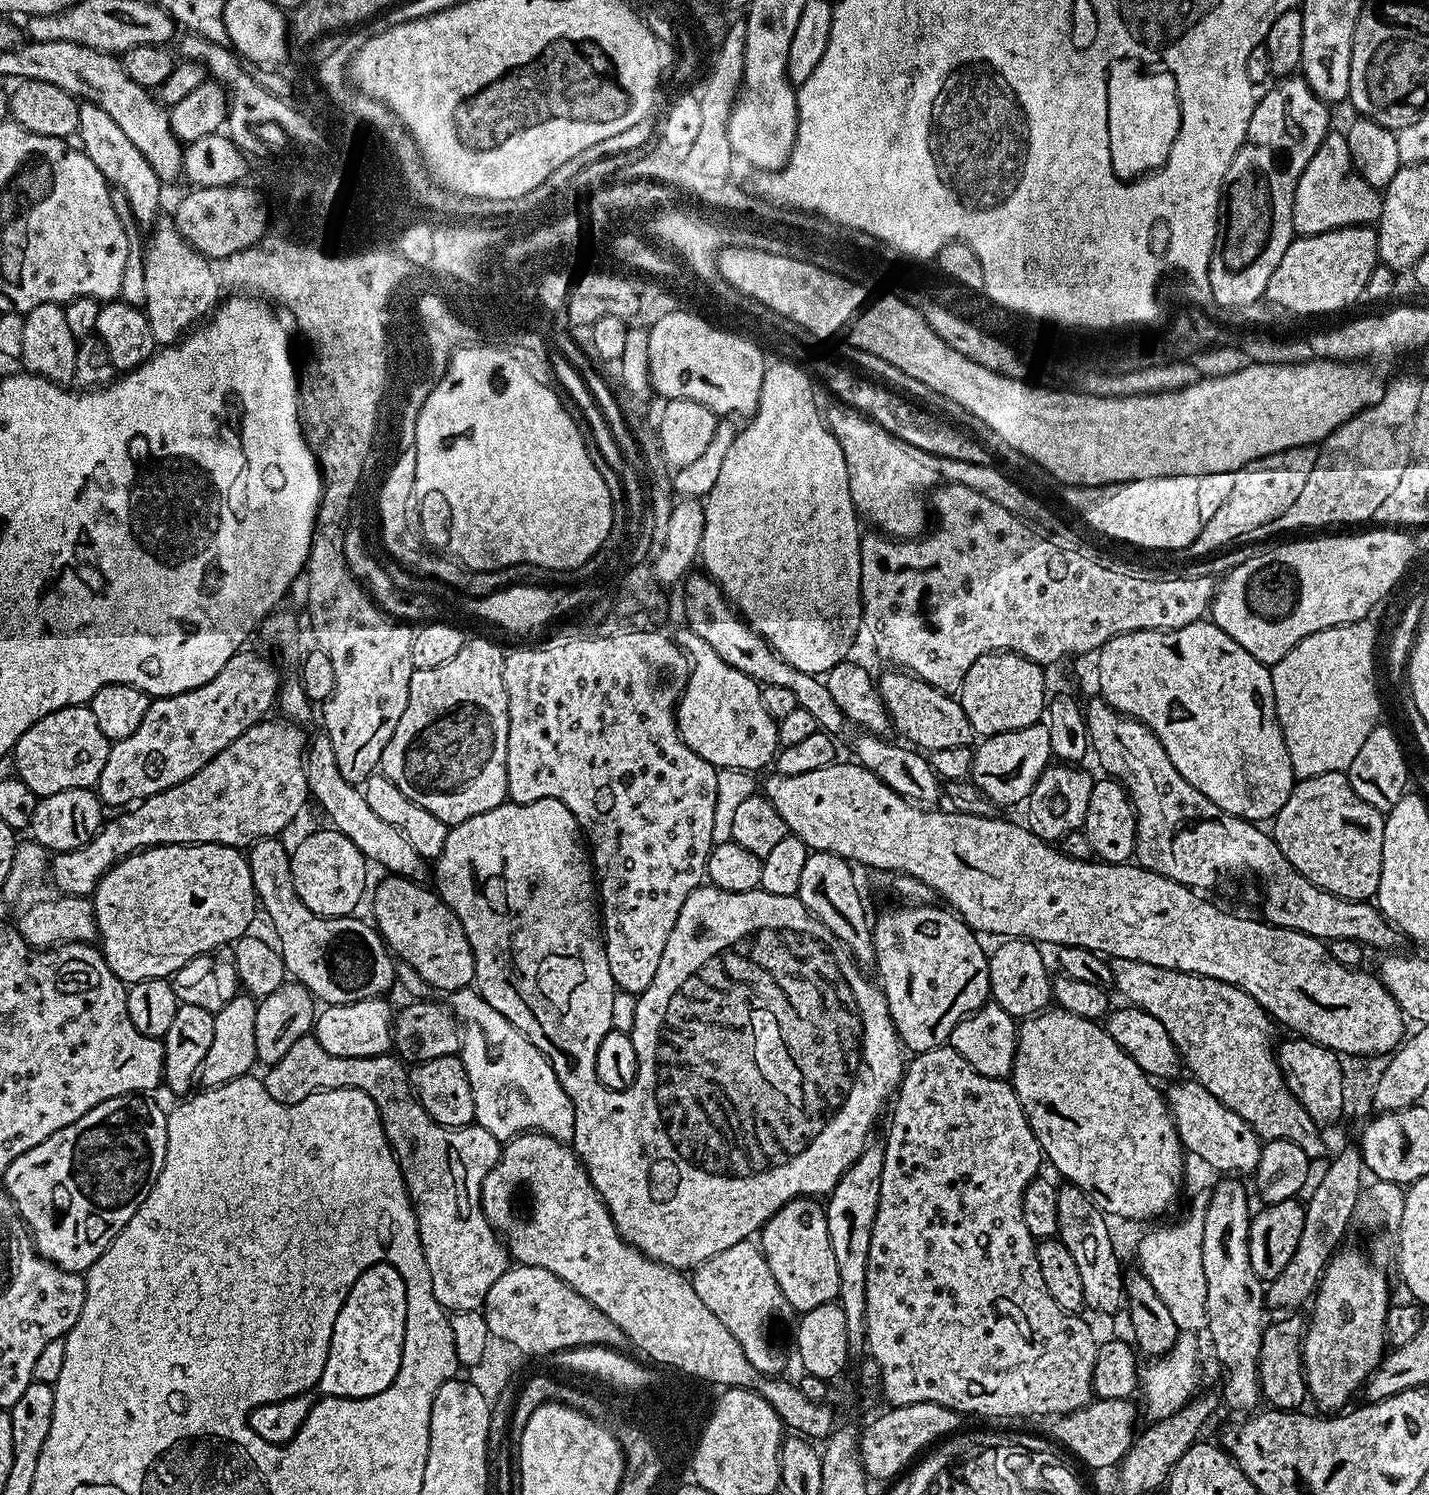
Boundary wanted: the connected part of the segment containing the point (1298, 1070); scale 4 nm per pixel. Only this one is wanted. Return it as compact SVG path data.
M1291 1038L1284 1045L1275 1049L1276 1060L1280 1063L1280 1072L1284 1076L1286 1086L1293 1094L1296 1095L1296 1100L1303 1106L1309 1118L1314 1123L1321 1126L1332 1126L1337 1123L1339 1117L1345 1115L1343 1110L1343 1068L1340 1065L1341 1057L1337 1053L1331 1052L1326 1046L1315 1044L1312 1040L1303 1038Z

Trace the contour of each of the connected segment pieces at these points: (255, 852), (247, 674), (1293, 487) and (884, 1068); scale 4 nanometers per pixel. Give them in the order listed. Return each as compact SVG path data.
M266 836L251 845L246 855L256 899L272 923L285 973L308 989L317 1001L324 1000L320 1002L325 1005L349 1004L388 994L384 992L397 983L397 961L383 936L367 919L359 920L359 915L319 916L308 909L298 898L298 890L294 890L290 848L282 841Z
M248 651L236 652L230 662L226 662L226 666L222 666L222 670L218 670L218 674L210 678L210 682L177 696L161 696L149 703L146 718L142 718L138 730L134 730L130 738L115 741L108 749L106 766L102 766L100 780L95 786L95 791L105 805L139 802L170 786L178 786L178 782L186 782L186 778L198 774L198 770L202 770L206 762L226 750L226 746L230 746L234 738L241 736L250 726L259 724L271 713L268 712L271 708L273 711L278 700L282 676L276 673L275 666L266 657L255 656Z
M1315 447L1290 448L1253 460L1252 463L1236 470L1231 477L1230 494L1210 520L1204 522L1194 542L1183 549L1188 560L1203 559L1215 551L1235 543L1256 528L1263 529L1270 521L1277 520L1298 500L1306 486L1310 471L1317 461Z
M542 798L529 804L513 804L505 802L499 804L494 810L486 810L486 814L474 814L474 818L466 818L466 822L454 824L449 827L446 846L442 846L442 854L437 856L434 861L434 880L436 876L435 891L441 900L447 904L448 909L460 920L462 930L470 942L470 950L474 954L474 966L476 967L476 978L474 987L479 992L481 998L490 1002L498 1014L505 1016L515 1028L519 1028L521 1034L527 1038L550 1062L558 1082L562 1082L562 1090L572 1099L574 1106L574 1138L570 1141L570 1147L580 1160L580 1165L586 1170L594 1190L604 1200L608 1207L608 1212L612 1216L612 1221L620 1236L627 1244L633 1244L634 1247L644 1256L648 1256L658 1263L664 1264L667 1268L677 1270L695 1270L700 1264L706 1262L716 1254L721 1254L722 1250L734 1246L735 1243L755 1237L760 1229L764 1227L764 1221L769 1220L774 1213L780 1209L786 1202L796 1200L800 1196L809 1198L824 1198L832 1191L833 1186L842 1178L842 1174L856 1161L864 1152L864 1145L869 1143L872 1127L876 1124L876 1119L880 1116L880 1111L893 1099L894 1093L899 1089L900 1081L904 1075L906 1067L905 1057L900 1057L902 1045L899 1036L896 1034L896 1027L892 1024L892 1019L888 1013L888 1003L884 1001L883 995L878 991L877 985L867 980L865 973L859 966L853 962L852 957L848 955L847 948L840 943L822 922L818 922L813 916L808 915L806 906L796 896L779 896L770 894L763 890L755 892L727 892L721 888L711 886L701 886L693 890L688 895L682 910L678 914L678 922L674 930L670 930L670 938L666 938L666 950L662 950L662 962L658 962L658 974L654 974L654 982L645 992L639 993L636 1001L636 1013L634 1014L634 1026L631 1030L634 1050L636 1051L636 1077L629 1088L622 1090L610 1090L596 1077L596 1055L598 1046L602 1046L602 1038L606 1038L608 1032L613 1031L612 1026L612 1003L617 994L617 986L614 978L610 974L610 962L606 958L604 941L602 939L602 913L598 903L598 884L594 879L594 869L590 863L590 852L585 847L586 840L580 831L580 823L574 818L574 814L560 800L554 798Z

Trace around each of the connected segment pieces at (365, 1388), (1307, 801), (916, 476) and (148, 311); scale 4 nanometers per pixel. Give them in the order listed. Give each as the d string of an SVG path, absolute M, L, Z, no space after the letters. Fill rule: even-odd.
M385 1264L367 1268L346 1294L342 1310L338 1310L338 1318L334 1322L334 1335L338 1337L338 1345L342 1346L338 1352L341 1361L356 1360L360 1356L362 1363L372 1365L369 1368L360 1368L357 1372L352 1368L333 1367L331 1383L336 1386L356 1384L352 1386L365 1394L378 1394L378 1390L390 1386L392 1381L393 1353L389 1351L389 1342L405 1334L406 1286L402 1286L402 1277L398 1275L398 1270ZM384 1340L388 1340L388 1344Z
M1327 772L1305 780L1297 779L1290 790L1290 798L1286 798L1286 806L1282 806L1282 810L1278 810L1271 821L1270 835L1282 854L1286 854L1292 867L1314 882L1314 886L1347 900L1371 901L1378 890L1382 874L1384 818L1385 813L1370 806L1370 802L1362 802L1362 798L1354 794L1354 786L1350 786L1345 773Z
M839 402L829 405L828 409L823 409L822 416L828 430L842 446L850 484L850 498L857 513L865 521L868 519L873 529L889 537L919 537L930 524L926 493L938 480L935 463L927 455L917 452L906 442L882 430L882 426L878 426L867 416L861 416Z
M157 219L150 231L152 237L144 248L142 307L150 322L150 334L154 334L157 345L167 346L177 343L193 325L203 321L217 307L221 299L222 280L217 269L216 272L212 269L215 268L213 261L190 246L186 238L182 238L182 234L176 229L175 219Z

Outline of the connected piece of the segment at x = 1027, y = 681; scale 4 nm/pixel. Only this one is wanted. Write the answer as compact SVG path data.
M1007 650L988 652L973 662L958 689L960 705L973 733L983 738L1041 723L1046 712L1044 672L1033 660Z

